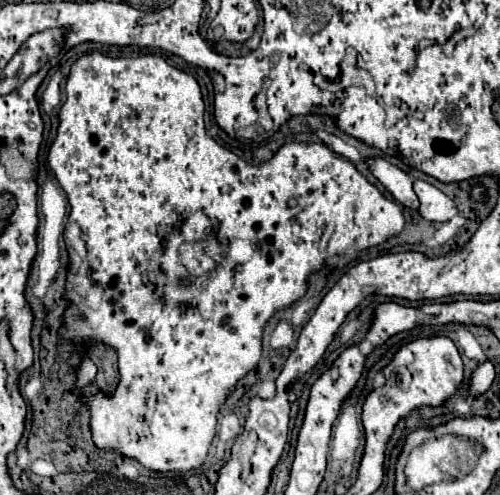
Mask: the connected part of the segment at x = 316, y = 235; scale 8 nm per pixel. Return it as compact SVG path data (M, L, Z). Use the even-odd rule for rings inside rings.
M90 52L90 54L82 56L78 62L74 62L72 68L70 68L70 78L66 82L66 102L62 104L62 110L60 110L58 136L56 136L56 140L54 140L52 148L50 148L50 154L48 154L48 164L54 170L58 184L64 188L64 192L68 196L68 202L70 202L70 208L72 208L68 220L70 222L78 222L80 228L82 228L82 238L86 240L86 246L88 246L88 260L90 260L90 266L92 266L92 278L104 286L104 300L102 300L98 310L92 310L90 306L82 304L80 300L70 302L70 306L64 312L66 320L64 320L64 326L60 328L60 334L62 334L62 338L72 340L72 342L84 342L84 340L92 338L92 340L98 340L98 342L104 342L104 344L116 348L116 352L118 352L120 384L118 384L114 396L112 398L104 398L104 394L96 394L96 396L86 400L90 404L90 412L92 412L90 428L92 428L94 444L98 448L102 448L102 450L116 450L116 452L120 452L120 454L124 454L128 458L136 458L142 466L146 466L148 470L156 470L156 472L168 472L168 470L186 472L186 470L192 470L192 468L200 466L206 460L206 454L210 450L210 442L214 438L216 414L220 410L220 404L234 390L236 382L240 378L244 378L258 364L258 360L262 356L262 328L264 328L264 324L268 322L268 318L276 310L288 308L294 300L304 296L304 292L308 288L306 280L308 280L310 272L320 270L320 266L324 264L326 258L330 258L334 254L342 254L350 246L356 248L356 250L378 246L378 244L386 242L390 236L398 234L404 228L402 208L394 200L388 200L374 184L370 184L356 170L356 166L350 160L338 156L328 146L292 142L292 144L282 146L272 160L268 160L268 162L264 162L260 166L250 166L244 160L240 160L234 152L230 152L230 150L222 148L220 144L216 144L206 134L204 120L202 120L202 110L204 110L204 100L202 100L202 92L200 92L198 82L190 74L170 66L163 57L146 53L136 57L113 58L100 52ZM292 198L298 202L296 208L288 206L288 202ZM183 241L201 242L203 251L216 262L217 266L220 265L220 268L223 266L221 262L224 258L229 261L226 271L217 272L215 270L208 274L210 281L205 292L195 292L195 289L182 290L178 287L179 280L185 275L185 267L178 259L178 248ZM152 394L156 396L156 410L152 414L152 420L146 420L144 418L146 404L148 404L148 396L152 396Z

